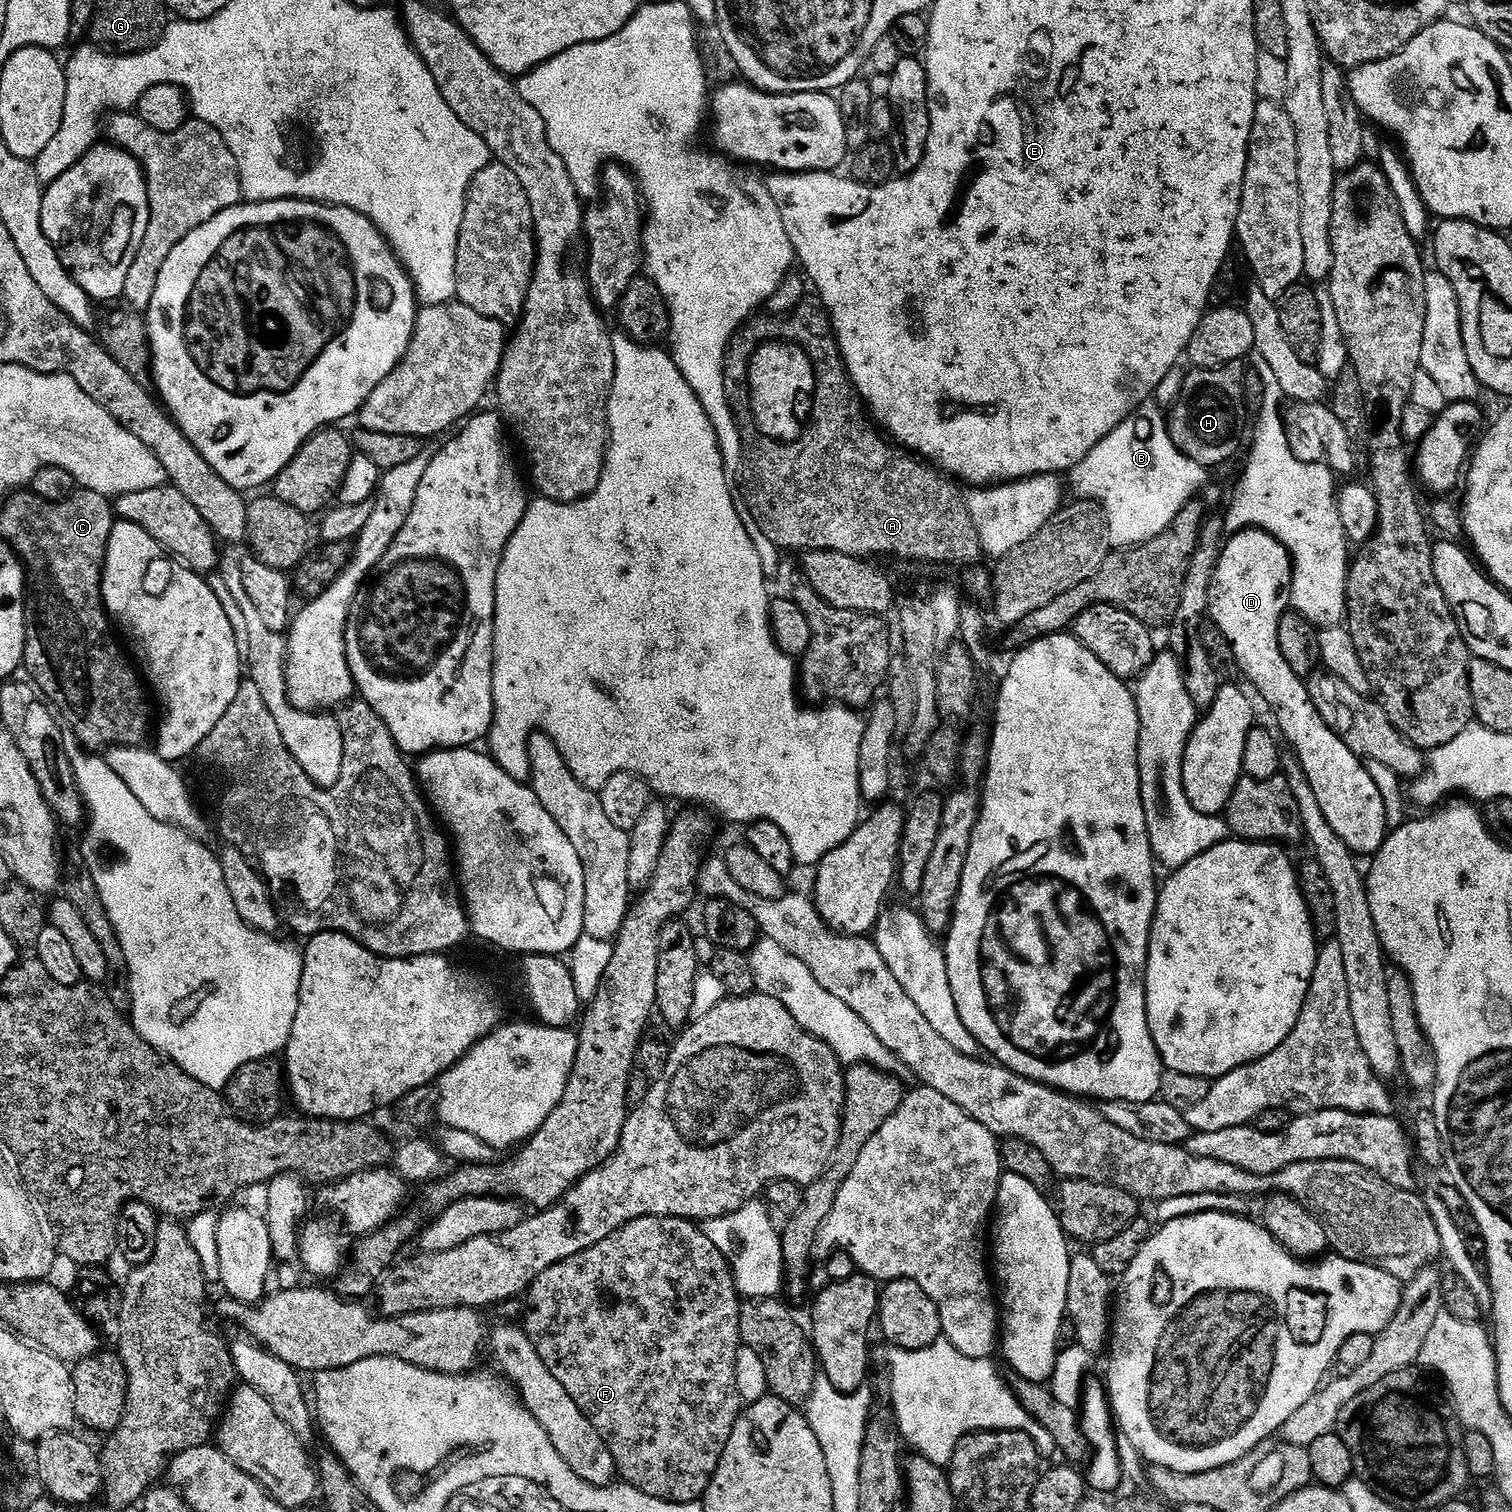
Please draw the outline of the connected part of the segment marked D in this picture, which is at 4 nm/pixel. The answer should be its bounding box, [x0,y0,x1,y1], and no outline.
[1208,528,1390,858]

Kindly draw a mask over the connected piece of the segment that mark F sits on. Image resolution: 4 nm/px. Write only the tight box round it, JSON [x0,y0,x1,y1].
[522,1216,742,1504]

